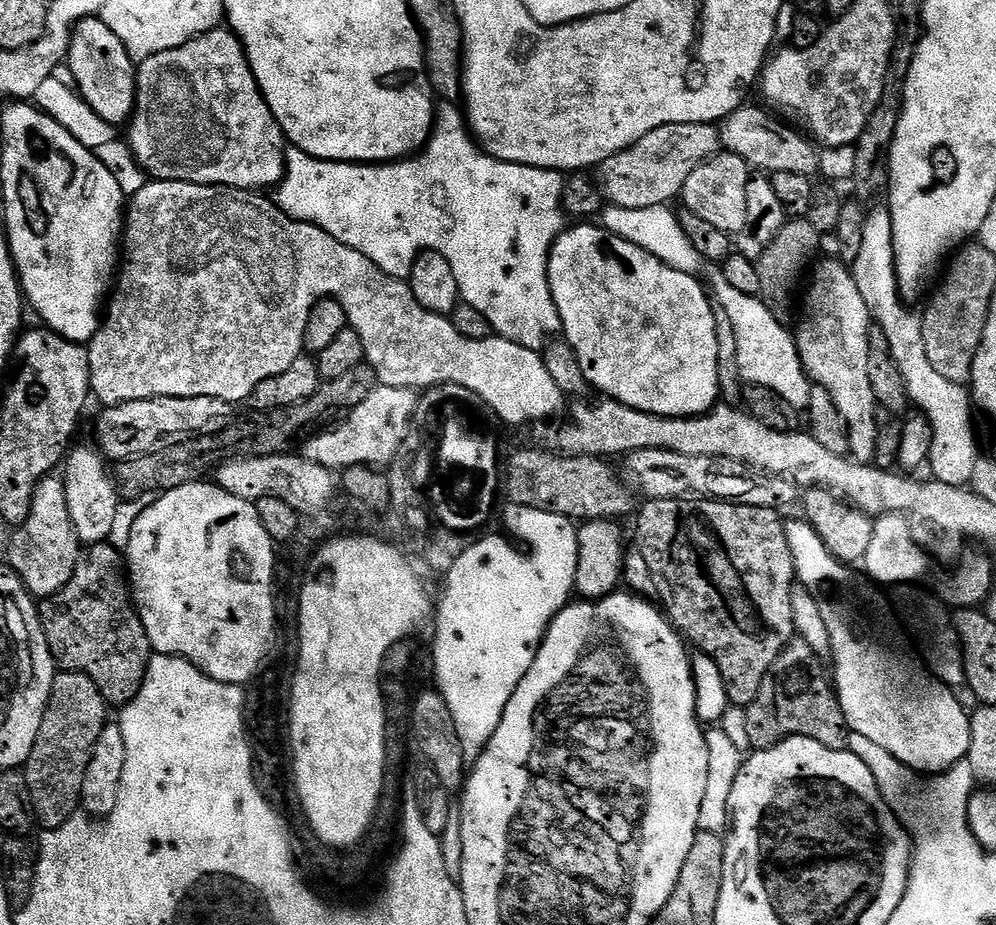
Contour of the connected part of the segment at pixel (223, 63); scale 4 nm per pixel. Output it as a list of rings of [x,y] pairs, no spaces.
[[[221,26],[213,32],[203,32],[198,38],[186,42],[182,46],[174,46],[174,50],[162,50],[162,54],[143,57],[136,68],[136,102],[132,105],[132,114],[127,121],[128,144],[132,147],[132,156],[145,168],[149,177],[158,180],[181,180],[191,184],[215,184],[221,188],[247,188],[249,190],[272,190],[280,183],[284,175],[284,153],[286,141],[284,132],[278,126],[258,82],[248,65],[248,56],[236,33]]]

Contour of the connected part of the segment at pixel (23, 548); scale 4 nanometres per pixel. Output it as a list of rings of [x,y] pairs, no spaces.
[[[49,474],[37,481],[30,502],[30,514],[12,534],[6,557],[8,567],[15,570],[32,597],[58,594],[58,590],[70,582],[82,547],[66,504],[66,486],[59,475]]]

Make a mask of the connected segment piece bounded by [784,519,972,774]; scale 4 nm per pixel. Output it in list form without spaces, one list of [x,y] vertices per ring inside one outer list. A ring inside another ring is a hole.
[[[807,519],[791,520],[785,523],[786,538],[790,542],[790,554],[794,554],[794,566],[796,567],[796,578],[798,584],[805,587],[806,590],[814,596],[820,603],[822,616],[825,618],[826,627],[830,632],[830,642],[832,643],[831,663],[836,663],[836,672],[834,668],[834,687],[836,697],[840,700],[842,706],[842,714],[846,714],[846,722],[848,723],[849,732],[857,732],[863,734],[870,742],[882,746],[882,750],[886,750],[886,754],[890,754],[894,758],[898,758],[898,762],[902,762],[907,768],[917,774],[943,774],[952,768],[961,760],[967,757],[970,750],[970,734],[972,733],[972,721],[970,719],[969,709],[964,709],[960,705],[960,700],[956,697],[957,693],[949,688],[946,684],[941,684],[927,667],[919,659],[912,657],[912,652],[908,649],[908,644],[904,641],[902,633],[896,629],[896,624],[892,621],[890,613],[884,609],[884,604],[867,588],[869,585],[863,579],[859,580],[854,573],[851,572],[849,565],[841,560],[835,552],[832,552],[826,546],[826,542],[822,542],[820,535],[812,529],[811,523]]]

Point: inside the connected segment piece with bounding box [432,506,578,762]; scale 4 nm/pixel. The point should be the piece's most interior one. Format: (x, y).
(499, 601)

